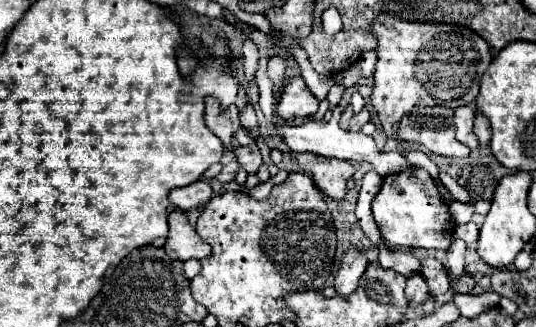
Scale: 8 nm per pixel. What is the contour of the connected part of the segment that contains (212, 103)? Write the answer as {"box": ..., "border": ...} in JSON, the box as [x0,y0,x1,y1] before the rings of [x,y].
{"box":[205,97,240,147],"border":[[[206,97],[205,103],[205,123],[208,129],[221,139],[225,147],[229,147],[232,142],[232,133],[240,127],[238,121],[238,107],[230,105],[226,109],[220,107],[220,101],[214,97]]]}

